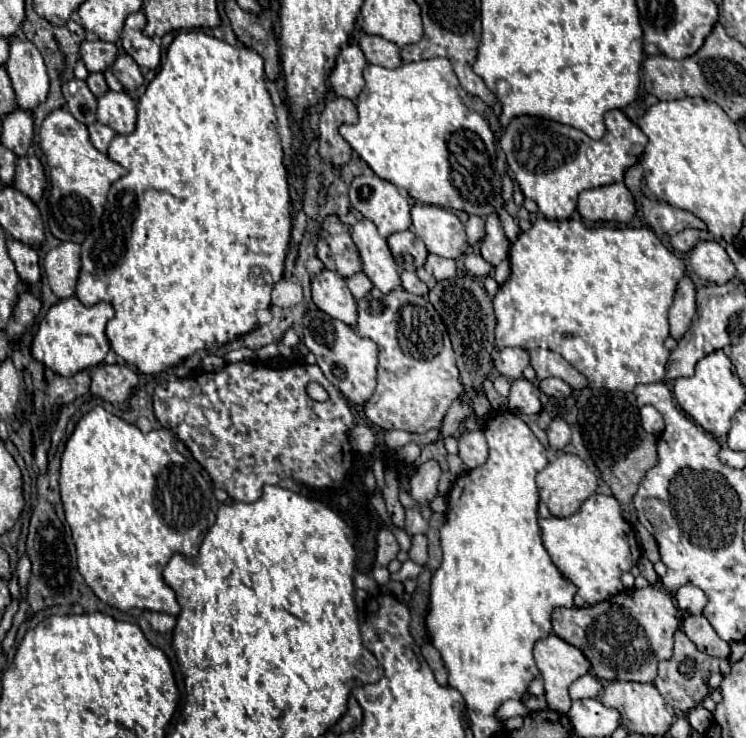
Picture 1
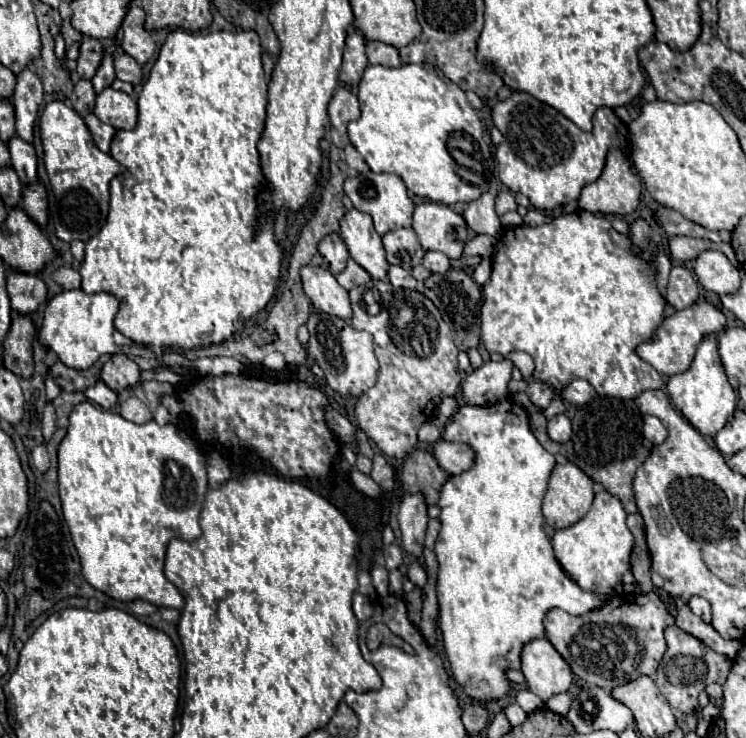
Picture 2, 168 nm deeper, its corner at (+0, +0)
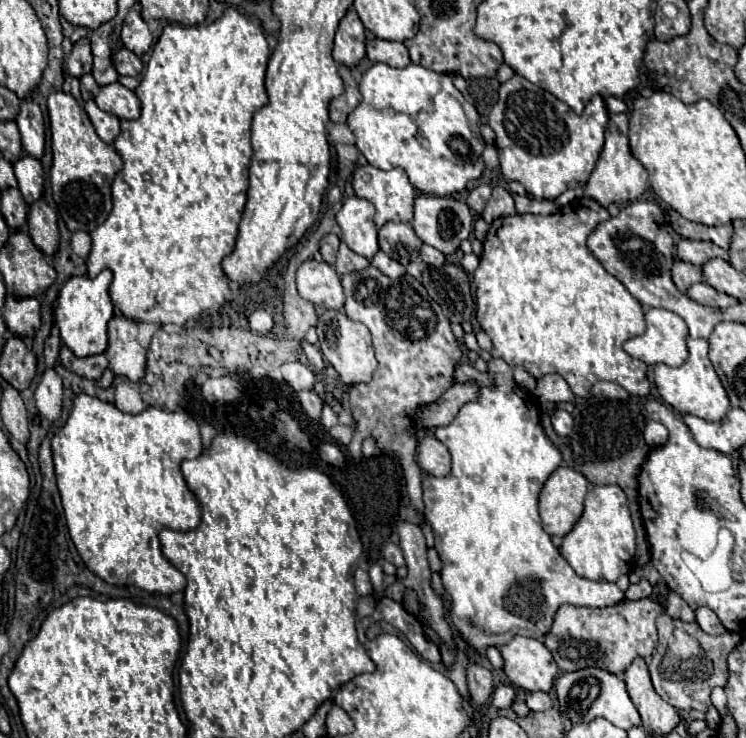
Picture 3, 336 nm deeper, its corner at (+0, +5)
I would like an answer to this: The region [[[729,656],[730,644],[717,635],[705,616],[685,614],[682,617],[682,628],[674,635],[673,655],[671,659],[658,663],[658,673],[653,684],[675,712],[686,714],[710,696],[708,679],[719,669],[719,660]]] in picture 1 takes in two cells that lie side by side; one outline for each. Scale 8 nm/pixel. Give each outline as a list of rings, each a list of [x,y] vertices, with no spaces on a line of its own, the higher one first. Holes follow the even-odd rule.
[[[685,614],[682,617],[682,631],[695,647],[710,657],[727,659],[730,656],[730,644],[717,635],[715,629],[702,614]]]
[[[682,629],[674,635],[674,650],[671,659],[658,663],[657,677],[653,680],[655,688],[669,703],[669,706],[679,714],[686,714],[690,709],[710,696],[708,679],[711,674],[719,669],[720,658],[710,657],[699,651]]]

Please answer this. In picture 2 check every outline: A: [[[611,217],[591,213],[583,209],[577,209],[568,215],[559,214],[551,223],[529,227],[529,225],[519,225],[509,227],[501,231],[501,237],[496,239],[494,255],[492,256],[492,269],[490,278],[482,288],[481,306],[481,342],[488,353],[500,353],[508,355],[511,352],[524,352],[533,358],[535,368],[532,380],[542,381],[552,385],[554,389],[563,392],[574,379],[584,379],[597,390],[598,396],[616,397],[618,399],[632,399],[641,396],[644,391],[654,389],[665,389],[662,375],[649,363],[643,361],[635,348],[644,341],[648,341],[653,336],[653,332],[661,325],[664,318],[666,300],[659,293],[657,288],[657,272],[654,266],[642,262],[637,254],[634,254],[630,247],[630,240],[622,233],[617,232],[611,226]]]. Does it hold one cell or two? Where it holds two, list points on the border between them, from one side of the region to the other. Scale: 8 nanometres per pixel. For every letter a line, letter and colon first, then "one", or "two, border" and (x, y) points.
A: one

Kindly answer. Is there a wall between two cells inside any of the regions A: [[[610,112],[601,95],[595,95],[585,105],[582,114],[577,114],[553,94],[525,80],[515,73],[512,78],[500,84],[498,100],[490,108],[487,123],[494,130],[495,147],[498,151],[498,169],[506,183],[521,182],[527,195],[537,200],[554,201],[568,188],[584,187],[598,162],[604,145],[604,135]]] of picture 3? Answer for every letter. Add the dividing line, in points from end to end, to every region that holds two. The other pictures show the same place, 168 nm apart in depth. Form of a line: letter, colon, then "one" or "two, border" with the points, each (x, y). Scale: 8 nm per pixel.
A: one

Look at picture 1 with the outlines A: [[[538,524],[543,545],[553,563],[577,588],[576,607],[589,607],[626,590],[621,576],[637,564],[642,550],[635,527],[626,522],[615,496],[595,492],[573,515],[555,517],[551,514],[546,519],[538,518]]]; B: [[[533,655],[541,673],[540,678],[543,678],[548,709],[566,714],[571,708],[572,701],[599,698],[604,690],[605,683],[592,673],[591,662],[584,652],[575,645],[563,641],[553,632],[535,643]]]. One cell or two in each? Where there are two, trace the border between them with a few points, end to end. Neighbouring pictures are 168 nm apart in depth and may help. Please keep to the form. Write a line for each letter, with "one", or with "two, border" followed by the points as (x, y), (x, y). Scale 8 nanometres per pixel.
A: one
B: two, border (591, 672), (583, 674), (569, 687), (568, 695), (572, 700)

